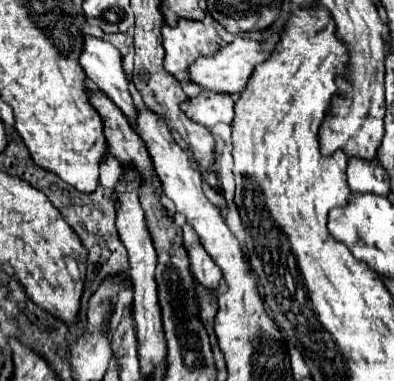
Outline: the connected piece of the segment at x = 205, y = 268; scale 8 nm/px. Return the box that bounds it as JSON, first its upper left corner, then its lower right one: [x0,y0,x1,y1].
[181,223,223,289]

